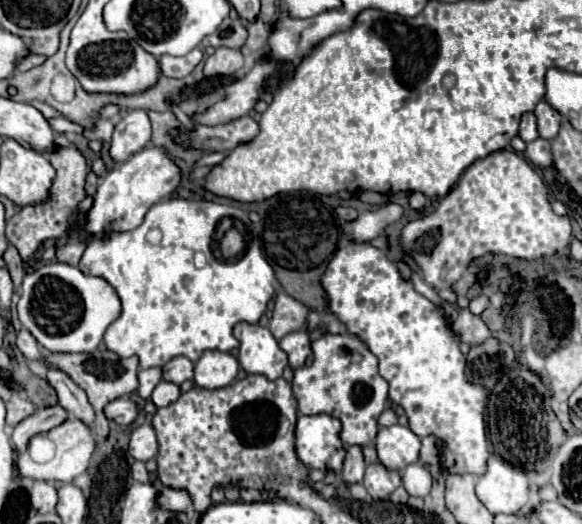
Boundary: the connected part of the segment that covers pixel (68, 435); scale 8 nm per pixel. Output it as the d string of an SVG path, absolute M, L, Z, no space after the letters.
M66 420L62 426L56 426L54 430L46 432L46 438L52 442L52 452L46 454L46 458L34 458L30 454L30 446L26 452L18 456L18 472L22 478L32 478L32 480L48 480L48 482L72 482L76 476L80 476L94 454L94 436L92 430L82 424L80 420Z

